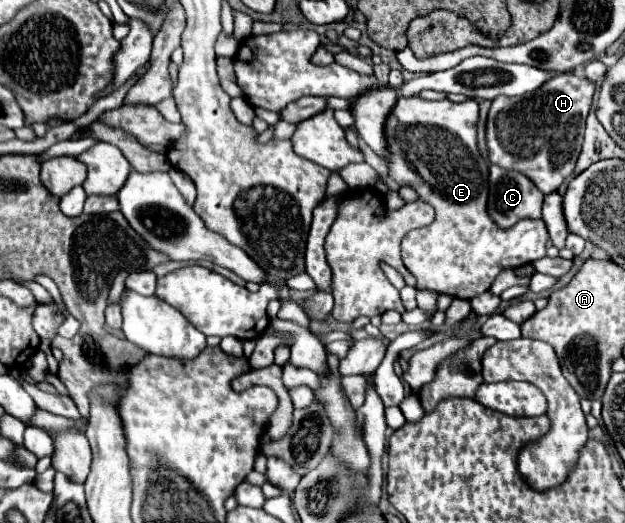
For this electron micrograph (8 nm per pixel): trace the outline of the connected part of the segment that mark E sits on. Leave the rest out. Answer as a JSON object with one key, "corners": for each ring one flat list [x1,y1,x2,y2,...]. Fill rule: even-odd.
{"corners":[[420,96,398,98,398,104,388,116,386,138,390,146,390,176,400,186,412,186,420,198,434,206,436,222,426,228,418,228,402,238,402,260,406,268,416,276,418,290,438,290,438,294,448,294,454,298,470,300,476,294,486,292,494,278,506,268,518,268,546,256,548,230,542,220,522,220,510,230,502,230,486,210,488,204,488,166,490,162,482,158,476,142,478,126,478,104,468,98,462,104,450,100,428,102]]}

